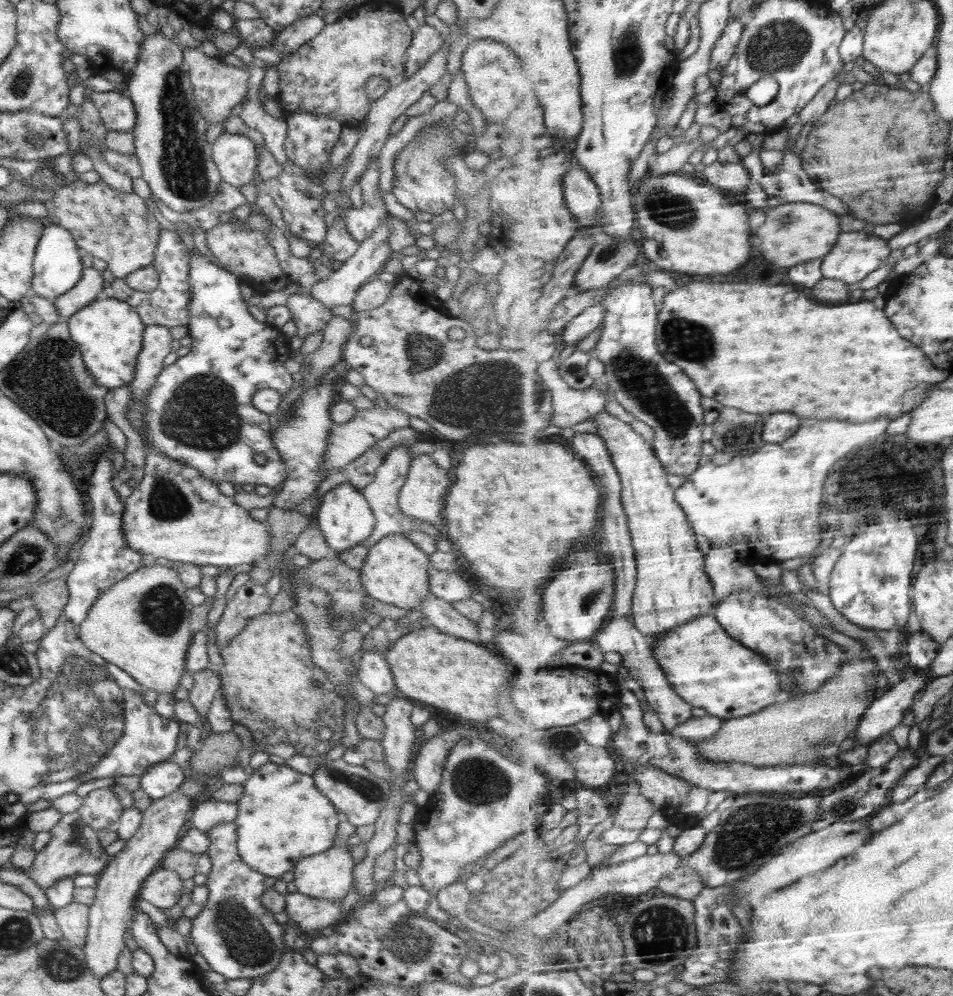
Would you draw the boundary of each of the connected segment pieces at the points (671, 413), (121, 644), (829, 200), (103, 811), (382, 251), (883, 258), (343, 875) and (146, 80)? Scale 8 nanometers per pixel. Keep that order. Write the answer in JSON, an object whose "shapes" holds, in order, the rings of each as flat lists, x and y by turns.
{"shapes":[[[626,281,601,300,607,308,607,315,596,349,599,359,606,363,605,380,620,405,654,429,653,443,658,458,668,471,686,475,688,480,700,470,702,447,706,445,704,396,690,375,677,363,666,360,659,349,657,326,662,312,653,297,653,289,648,283]],[[156,564,143,565,98,595,80,625,80,640,86,648,101,656,106,662,124,670,145,690,155,690,157,694,173,693,187,672,187,650,194,633,188,621,193,605,186,598,186,589,173,568]],[[794,145,785,152,780,172,767,174,760,181,770,197,777,197,785,203,810,202,828,207,842,216,856,216,851,206,846,205,844,200,814,184,810,174,804,170,803,157,796,154]],[[109,787,91,791,82,802,77,813,95,831,114,827,125,810]],[[388,212,388,215,383,218,381,225,358,245,358,250,346,262,336,265,335,270,331,271,330,276,326,280,317,280,312,285,310,294,318,302,321,302,331,311,332,308,340,306,340,304,352,306,360,286,376,277,382,271,381,268,385,265,385,262,390,258,390,254,392,254,387,241,390,236,390,219,391,216]],[[866,230,844,232,833,252,823,258,825,262,823,266,826,270,825,278,842,279,857,287,860,281,868,278,870,274,888,262,888,258,892,256,892,250,888,239]],[[346,842,341,843,338,847,330,847,324,852,313,854,309,857,301,858,294,872,294,885,298,889,298,893,316,899,324,899,326,901,340,901,348,895,348,891,352,889,354,879,354,859,348,851]],[[161,24,156,27,158,33,144,36,125,92,137,114,131,132,135,154,142,169,141,177,156,197,176,212,193,211,214,200,221,176,212,158,211,145,206,141,208,124,195,107,182,47,164,37]]]}

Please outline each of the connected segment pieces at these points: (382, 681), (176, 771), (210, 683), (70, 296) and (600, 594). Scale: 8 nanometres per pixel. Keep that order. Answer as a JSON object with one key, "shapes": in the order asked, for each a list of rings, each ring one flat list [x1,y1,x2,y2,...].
{"shapes":[[[366,651,360,658,357,674,360,682,368,686,376,696,390,694,390,692,400,695,383,652]],[[170,760,153,764,144,774,141,774,140,786,153,799,161,799,174,791,188,778,187,770,181,769]],[[213,668,192,674,194,679,193,689,187,698,194,706,194,710,201,716,202,724,205,725,205,716,208,714,216,693,221,688,221,679]],[[86,267,74,288,57,296,54,300,54,306,61,320,67,320,83,306,99,298,104,285,102,271,94,267]],[[600,543,587,548,590,548,588,552,578,552,566,562,566,570,561,570,541,598,551,631,571,642,595,639,604,628,608,615,613,614,617,596,617,574,610,557]]]}

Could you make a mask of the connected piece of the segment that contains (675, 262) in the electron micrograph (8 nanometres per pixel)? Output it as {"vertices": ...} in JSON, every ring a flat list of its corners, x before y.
{"vertices":[[684,172,649,176,635,190,637,222,642,232,642,247,647,258,661,269,692,274,728,274,746,266,752,258,752,224,750,212,742,204,730,204,726,191,716,188,701,176]]}

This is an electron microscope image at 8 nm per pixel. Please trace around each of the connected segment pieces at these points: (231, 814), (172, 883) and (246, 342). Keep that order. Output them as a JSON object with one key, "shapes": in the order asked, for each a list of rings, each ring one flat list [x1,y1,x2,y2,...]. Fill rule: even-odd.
{"shapes":[[[212,798,201,799,198,803,194,803,187,827,193,826,200,832,206,833,215,828,217,824,234,821,237,814,237,803,227,803]],[[159,866,144,880,138,898,162,910,170,910,183,896,182,882,176,872]],[[188,250,188,253,191,297,187,329,191,337,191,350,185,356,178,357,175,363,164,366,156,383,150,387,150,393,142,399,144,409,140,411,140,418,144,425,140,434,146,434,146,444,150,450,198,470,204,478,217,485,226,481,241,486,264,484,275,489,287,477,285,465,273,444,270,416,254,408,252,400,254,394,264,388,272,388,280,396,292,390,292,375,283,362,293,358,295,350,290,349,290,338,280,328,260,322,249,313,249,305,240,293,239,278,207,260,198,250],[257,454,267,458,266,464,260,466,254,462]]]}

